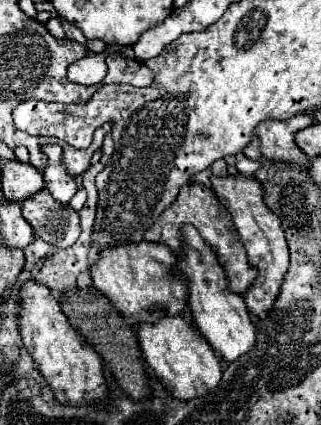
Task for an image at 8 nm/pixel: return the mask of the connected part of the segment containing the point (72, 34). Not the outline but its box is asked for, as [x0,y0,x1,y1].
[61,17,85,45]

